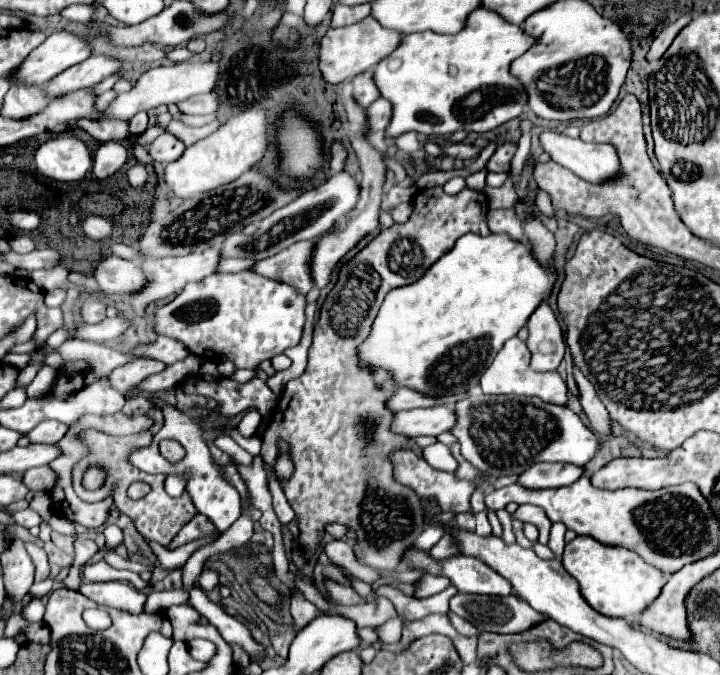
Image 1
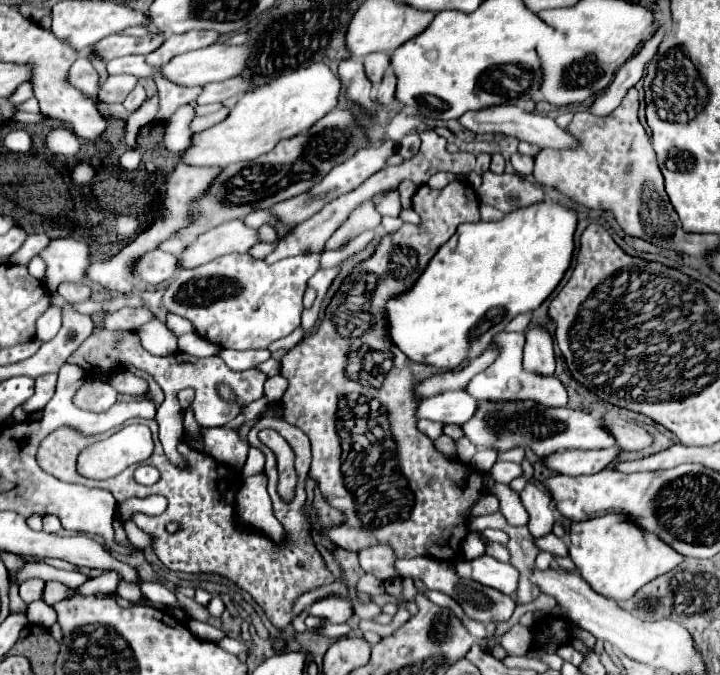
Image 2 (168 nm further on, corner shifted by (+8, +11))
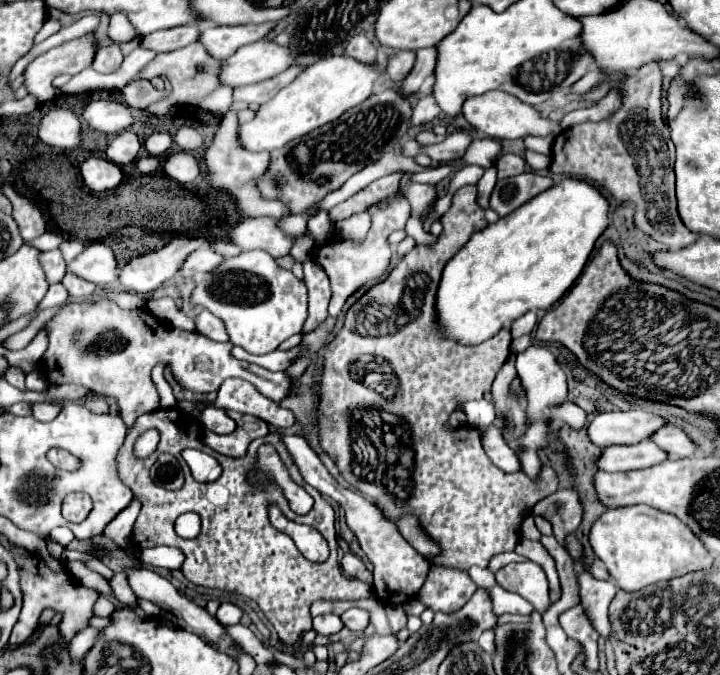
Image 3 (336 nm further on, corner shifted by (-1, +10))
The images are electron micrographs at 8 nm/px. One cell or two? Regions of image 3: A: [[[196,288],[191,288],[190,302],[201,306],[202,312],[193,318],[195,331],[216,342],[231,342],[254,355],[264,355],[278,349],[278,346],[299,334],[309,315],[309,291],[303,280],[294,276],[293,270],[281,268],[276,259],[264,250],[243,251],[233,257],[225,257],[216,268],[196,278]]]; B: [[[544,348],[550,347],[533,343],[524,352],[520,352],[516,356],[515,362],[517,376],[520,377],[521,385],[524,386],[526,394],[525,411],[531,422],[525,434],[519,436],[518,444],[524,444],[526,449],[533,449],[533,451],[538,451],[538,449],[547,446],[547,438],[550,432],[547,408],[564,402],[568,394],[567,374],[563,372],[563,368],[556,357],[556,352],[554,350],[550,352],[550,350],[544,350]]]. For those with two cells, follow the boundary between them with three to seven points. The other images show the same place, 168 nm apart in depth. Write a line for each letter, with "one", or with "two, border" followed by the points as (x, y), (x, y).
A: two, border (203, 309), (205, 308), (213, 313), (223, 323), (223, 328), (229, 340)
B: one

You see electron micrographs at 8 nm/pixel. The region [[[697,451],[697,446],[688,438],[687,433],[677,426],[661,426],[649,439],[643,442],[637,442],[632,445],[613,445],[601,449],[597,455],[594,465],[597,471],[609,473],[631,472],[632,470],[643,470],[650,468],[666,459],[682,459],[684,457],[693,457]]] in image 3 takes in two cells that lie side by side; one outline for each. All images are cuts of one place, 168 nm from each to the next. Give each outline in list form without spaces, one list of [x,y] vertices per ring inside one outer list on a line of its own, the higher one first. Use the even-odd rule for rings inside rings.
[[[661,426],[649,439],[655,446],[664,450],[669,459],[682,459],[693,457],[697,451],[697,446],[688,438],[687,433],[677,426]]]
[[[650,439],[632,445],[613,445],[601,449],[594,465],[597,471],[609,473],[631,472],[655,466],[669,456]]]

